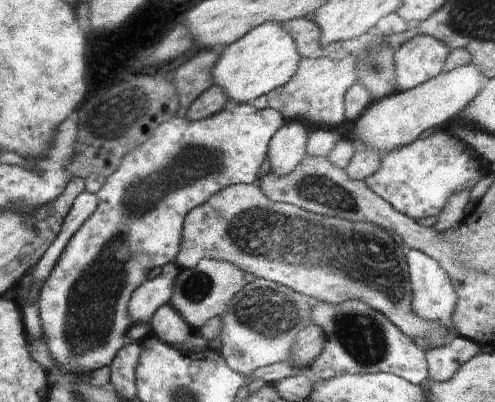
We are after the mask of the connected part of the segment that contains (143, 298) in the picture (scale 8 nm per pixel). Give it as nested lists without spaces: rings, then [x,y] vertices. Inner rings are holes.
[[[175,262],[165,265],[160,276],[148,280],[134,294],[130,304],[130,315],[134,325],[152,323],[159,309],[172,304],[175,296],[175,283],[183,269]]]

